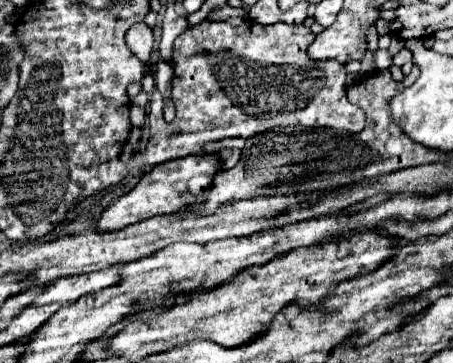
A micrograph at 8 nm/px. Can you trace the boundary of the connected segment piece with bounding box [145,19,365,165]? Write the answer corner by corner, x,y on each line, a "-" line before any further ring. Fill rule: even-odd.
253,19
241,25
231,25
227,21
203,21
199,25
183,31
173,45
173,67
175,75
171,81
171,99
175,103
177,115
173,135
151,139
145,149
145,159
149,165
165,163
183,155
203,155
205,143
209,141
205,129
231,129
232,121
247,121
261,117
261,121
271,119
279,127
301,125
301,127
333,127
357,133
365,125
365,113
357,105
349,103
345,97
347,71
341,63
321,63
307,57
307,47
315,35
303,25
259,25

